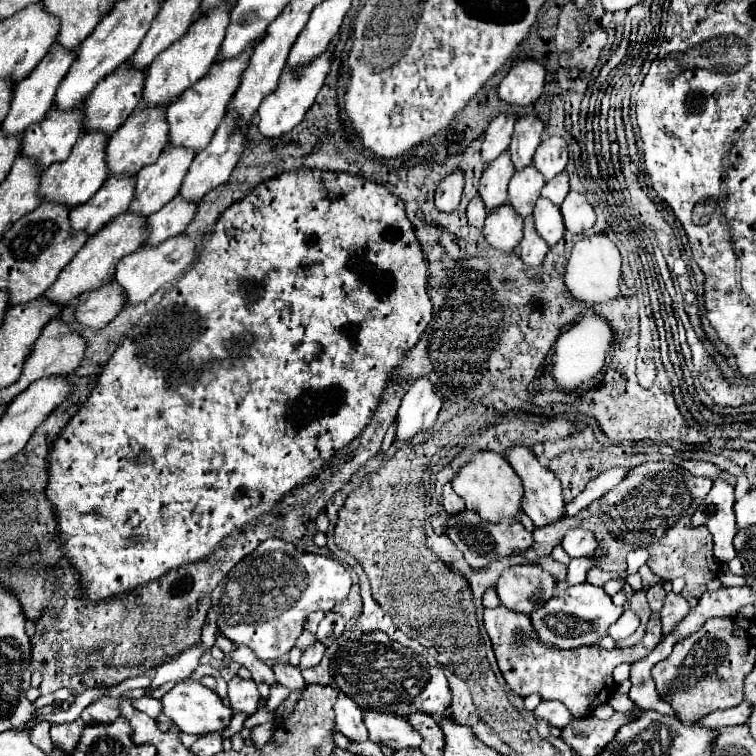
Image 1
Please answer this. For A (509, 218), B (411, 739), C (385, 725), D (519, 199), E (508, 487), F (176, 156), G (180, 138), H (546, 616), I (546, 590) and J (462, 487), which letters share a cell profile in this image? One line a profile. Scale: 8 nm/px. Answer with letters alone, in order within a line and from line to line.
A
B C
D
E J
F
G
H
I

